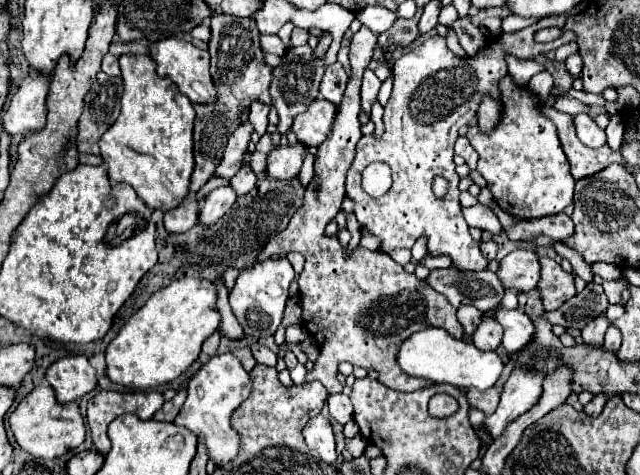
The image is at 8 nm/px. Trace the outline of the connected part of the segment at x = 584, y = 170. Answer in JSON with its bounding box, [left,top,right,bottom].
[541,106,621,180]

